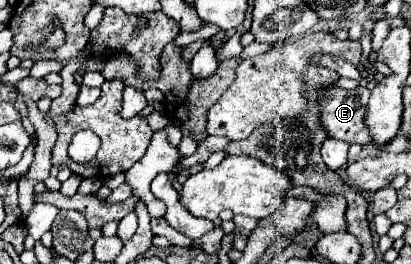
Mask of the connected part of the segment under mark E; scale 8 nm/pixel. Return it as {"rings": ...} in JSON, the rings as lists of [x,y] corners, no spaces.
{"rings":[[[329,86],[321,90],[321,98],[321,122],[331,138],[359,146],[371,142],[371,132],[365,124],[367,88],[357,86],[355,90],[339,90]]]}

